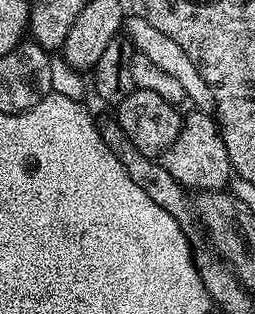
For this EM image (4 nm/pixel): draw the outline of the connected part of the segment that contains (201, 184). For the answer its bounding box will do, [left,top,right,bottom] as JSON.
[160,111,232,192]

